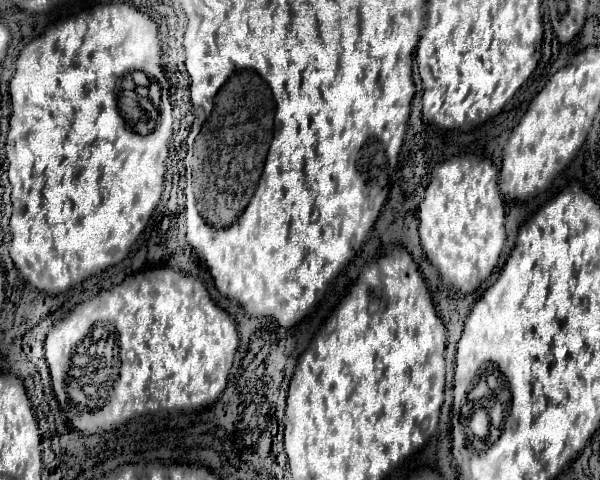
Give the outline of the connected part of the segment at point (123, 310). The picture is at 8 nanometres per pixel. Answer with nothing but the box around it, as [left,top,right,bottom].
[44,266,238,434]

